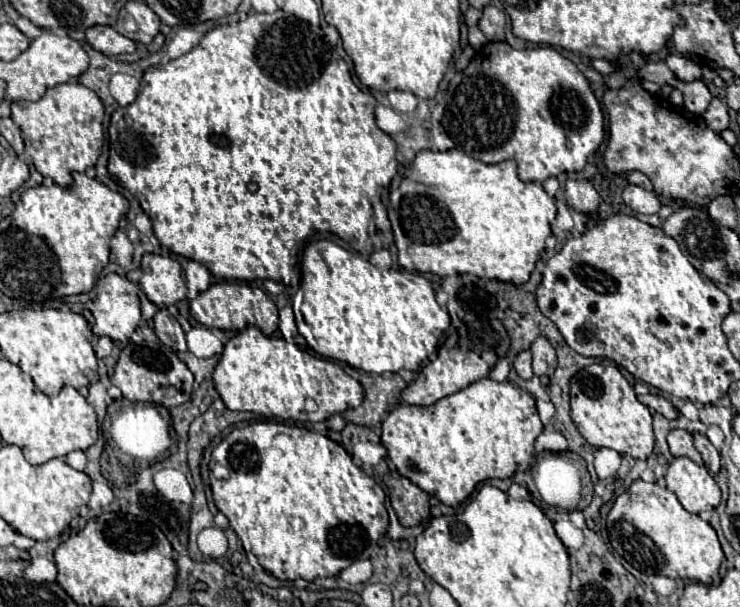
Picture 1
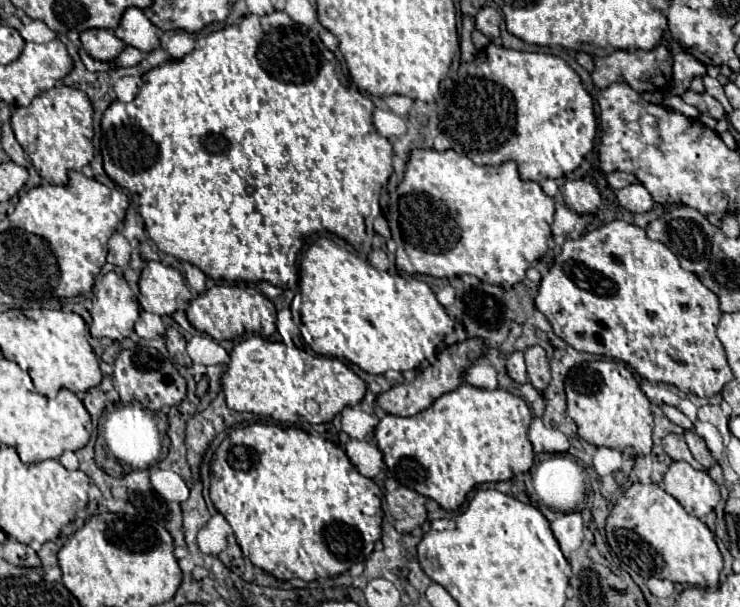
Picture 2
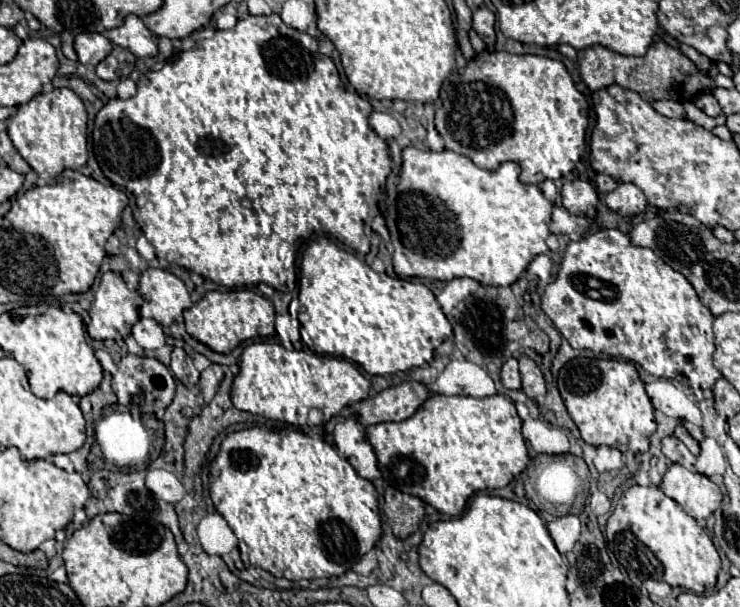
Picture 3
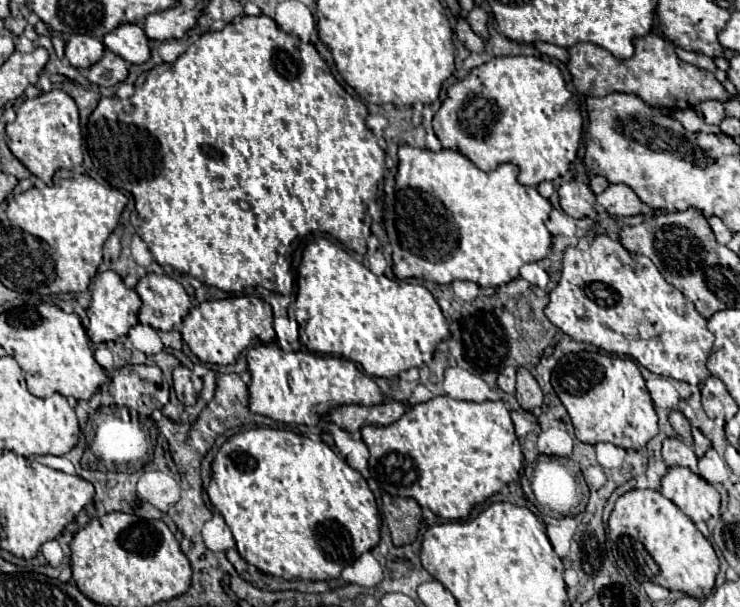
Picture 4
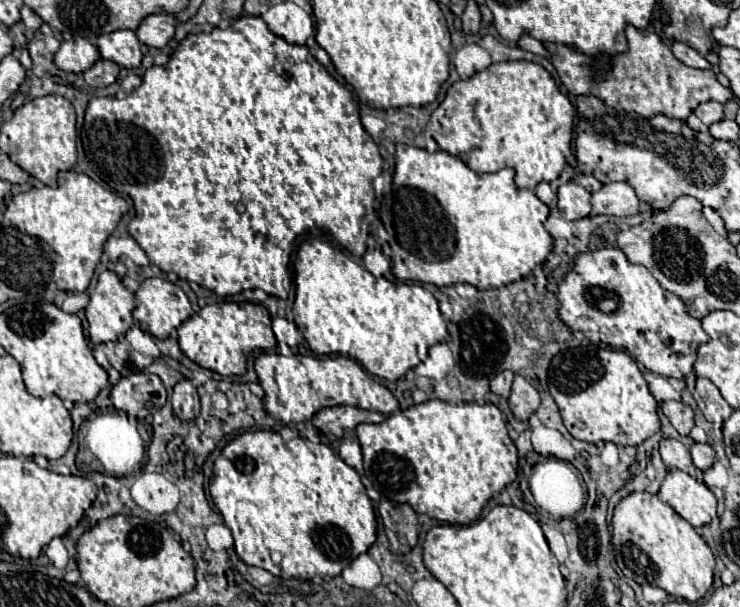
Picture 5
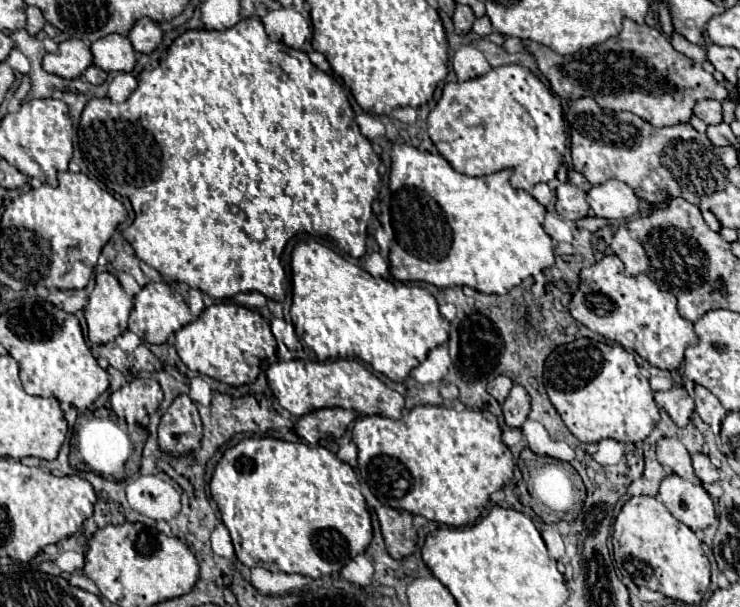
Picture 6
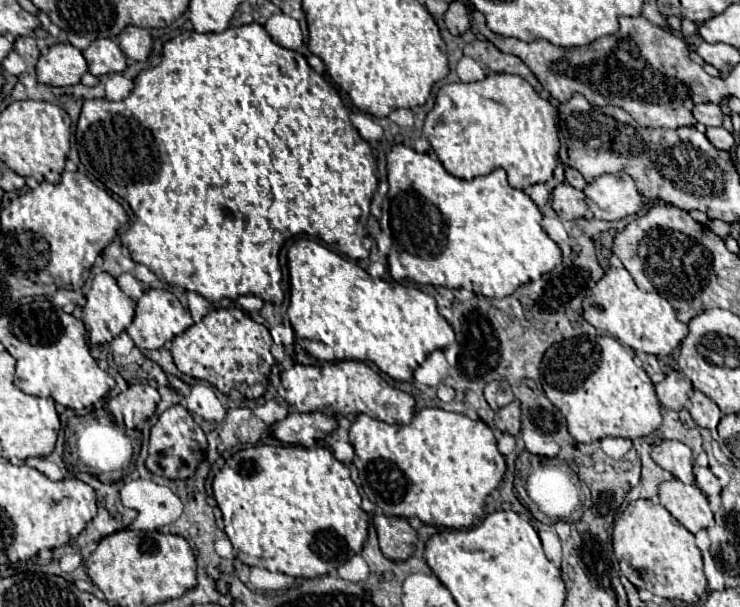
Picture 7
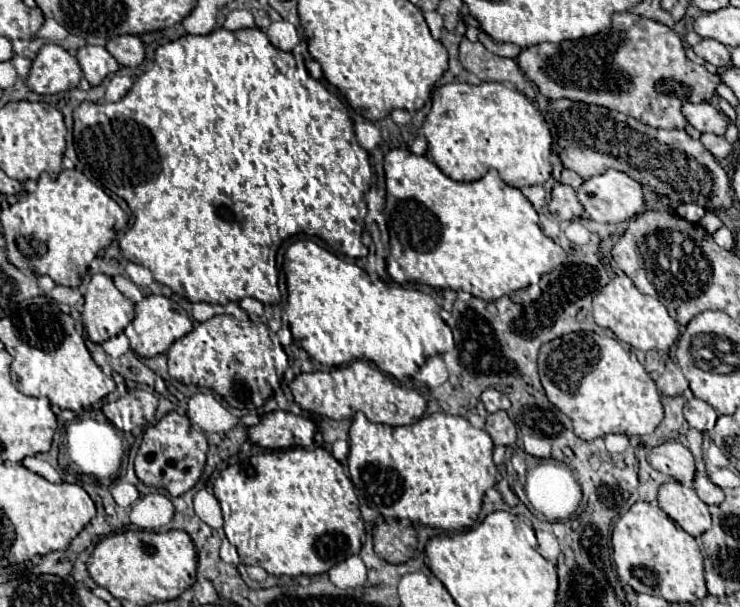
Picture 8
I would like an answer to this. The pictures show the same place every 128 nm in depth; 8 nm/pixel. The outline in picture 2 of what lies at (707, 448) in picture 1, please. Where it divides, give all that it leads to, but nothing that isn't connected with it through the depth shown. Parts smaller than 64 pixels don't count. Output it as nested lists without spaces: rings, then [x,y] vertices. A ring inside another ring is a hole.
[[[686,432],[684,436],[686,436],[686,444],[688,444],[692,456],[694,456],[694,458],[696,458],[696,460],[706,468],[706,470],[712,468],[712,466],[716,464],[716,460],[712,458],[712,454],[710,454],[706,442],[704,442],[700,436],[696,436],[694,432]]]

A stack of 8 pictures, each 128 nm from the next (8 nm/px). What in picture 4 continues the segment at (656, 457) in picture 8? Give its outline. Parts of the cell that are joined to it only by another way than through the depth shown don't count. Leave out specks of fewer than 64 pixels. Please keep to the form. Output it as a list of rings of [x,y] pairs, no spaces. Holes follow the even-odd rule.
[[[666,438],[662,444],[662,456],[668,466],[684,466],[698,472],[698,458],[690,446],[678,438]]]

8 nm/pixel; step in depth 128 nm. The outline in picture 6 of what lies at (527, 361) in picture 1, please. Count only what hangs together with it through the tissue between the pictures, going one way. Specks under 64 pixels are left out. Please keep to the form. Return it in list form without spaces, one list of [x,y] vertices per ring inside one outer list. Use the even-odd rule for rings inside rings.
[[[496,376],[494,380],[488,382],[488,392],[490,392],[500,404],[506,400],[510,388],[512,388],[512,380],[510,380],[508,376]]]

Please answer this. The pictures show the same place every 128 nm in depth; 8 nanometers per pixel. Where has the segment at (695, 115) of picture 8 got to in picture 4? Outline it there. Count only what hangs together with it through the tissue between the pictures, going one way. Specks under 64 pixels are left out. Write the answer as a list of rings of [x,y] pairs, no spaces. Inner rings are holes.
[[[718,100],[700,102],[694,110],[706,124],[720,124],[724,120],[724,106]]]

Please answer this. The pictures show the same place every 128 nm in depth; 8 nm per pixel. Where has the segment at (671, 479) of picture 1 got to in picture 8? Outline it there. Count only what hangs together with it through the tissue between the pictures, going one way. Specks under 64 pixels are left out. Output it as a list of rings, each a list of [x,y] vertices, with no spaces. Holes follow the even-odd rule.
[[[676,480],[660,486],[658,506],[694,538],[702,536],[712,526],[708,506],[692,488],[686,488]]]

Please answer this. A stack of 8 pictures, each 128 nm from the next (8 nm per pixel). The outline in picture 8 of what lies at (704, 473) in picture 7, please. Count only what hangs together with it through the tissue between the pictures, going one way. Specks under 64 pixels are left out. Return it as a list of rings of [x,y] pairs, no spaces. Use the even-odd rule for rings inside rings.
[[[698,474],[694,480],[694,490],[696,494],[710,506],[710,504],[720,504],[724,500],[724,490],[716,486],[706,474]]]

